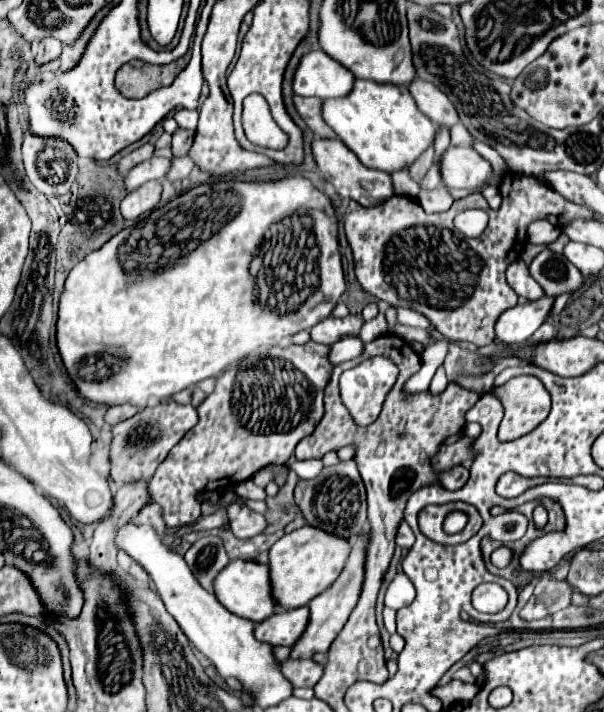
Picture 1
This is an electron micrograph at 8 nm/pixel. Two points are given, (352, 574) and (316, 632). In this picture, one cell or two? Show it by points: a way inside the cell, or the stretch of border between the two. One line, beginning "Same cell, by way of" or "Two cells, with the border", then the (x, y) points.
Same cell, by way of (333, 601)

